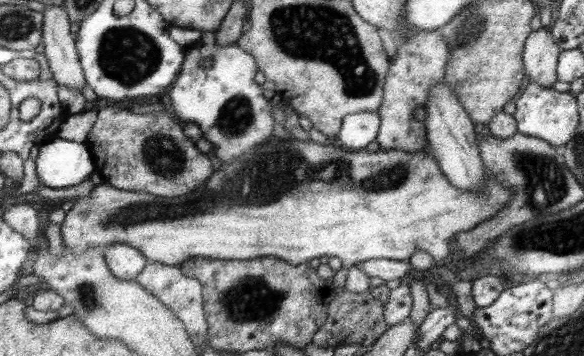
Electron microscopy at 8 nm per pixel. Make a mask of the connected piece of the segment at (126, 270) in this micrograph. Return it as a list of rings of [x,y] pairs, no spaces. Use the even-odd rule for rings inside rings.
[[[113,243],[100,250],[105,254],[105,260],[114,276],[120,277],[121,280],[136,280],[148,263],[145,254],[140,253],[132,245]]]

